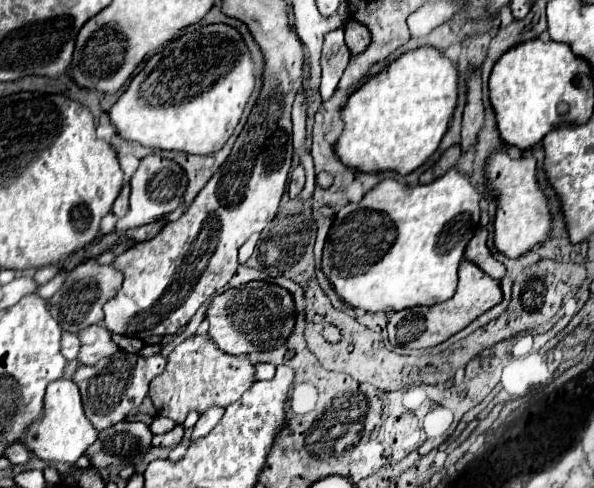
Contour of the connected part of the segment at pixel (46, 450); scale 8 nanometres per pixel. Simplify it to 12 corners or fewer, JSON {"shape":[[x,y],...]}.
{"shape":[[70,379],[46,387],[42,417],[24,443],[72,465],[98,431]]}

